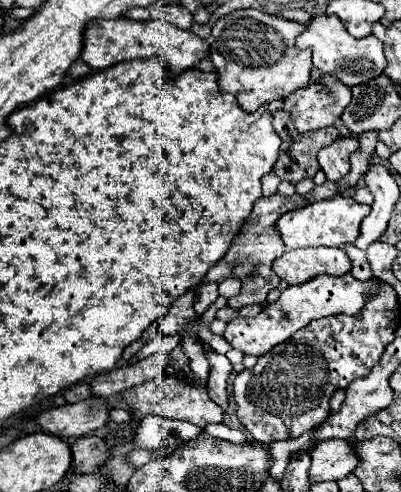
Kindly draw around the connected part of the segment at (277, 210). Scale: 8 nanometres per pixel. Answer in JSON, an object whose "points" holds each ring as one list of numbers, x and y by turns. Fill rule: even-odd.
{"points":[[326,181,324,183,324,193,322,189,314,189,312,195,292,195,292,197,284,197,280,193,272,195,272,197,260,197,254,205,254,211,252,211,252,217,248,217,248,225,244,225,244,233,240,233,240,241,236,241,236,245,232,245,232,249,228,249,226,257,222,257,206,275,204,279,200,281,200,285,204,283,220,283,228,277,240,277,242,279,242,291,240,295,228,299,228,305,234,307,234,309,240,309,244,305,250,305,250,303,260,303,266,299,266,295,278,287,280,279,276,277,276,273,272,271,272,263,274,259,278,259,286,247,282,243,282,237,280,233,276,231,276,221,290,209,298,209,298,207,304,207,312,201,318,201,318,199,328,199,328,197,334,197,338,195,340,187,338,183,332,183,332,181]]}

